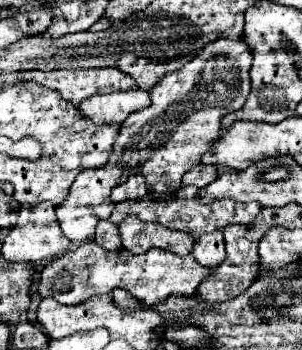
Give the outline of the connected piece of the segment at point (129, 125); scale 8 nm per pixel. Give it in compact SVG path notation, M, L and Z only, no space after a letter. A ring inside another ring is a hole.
M218 39L206 43L182 69L158 79L148 91L152 105L128 115L120 125L120 135L106 167L80 171L68 197L56 207L56 217L64 235L74 243L90 241L100 217L110 217L115 208L116 204L110 201L112 187L124 183L130 175L144 175L154 193L174 195L182 185L184 173L200 165L200 155L218 139L222 117L238 111L246 103L250 93L250 67L252 51L242 39Z

